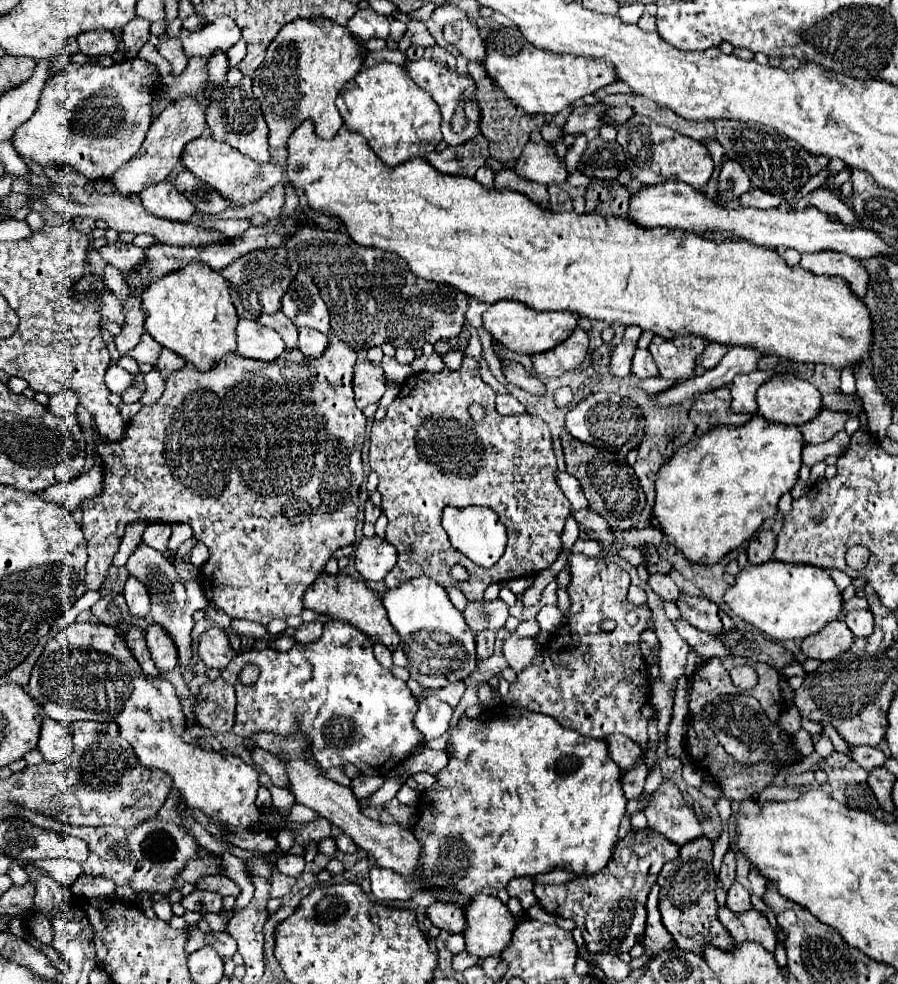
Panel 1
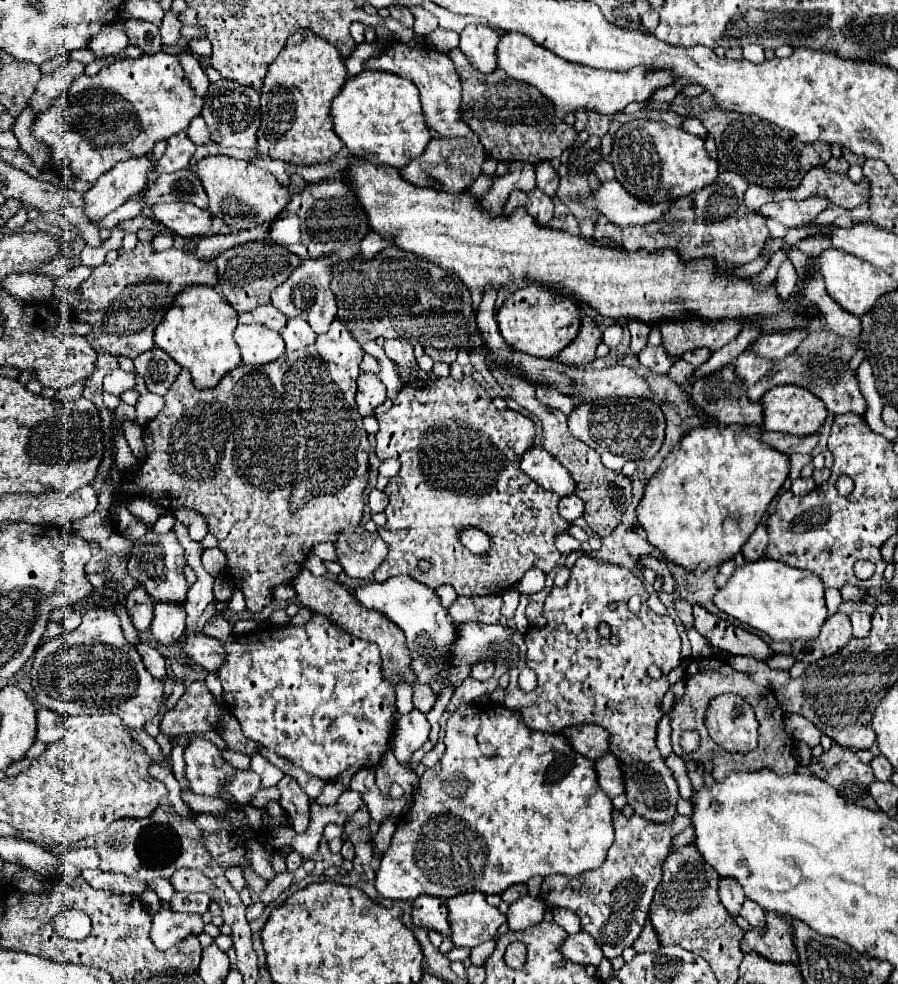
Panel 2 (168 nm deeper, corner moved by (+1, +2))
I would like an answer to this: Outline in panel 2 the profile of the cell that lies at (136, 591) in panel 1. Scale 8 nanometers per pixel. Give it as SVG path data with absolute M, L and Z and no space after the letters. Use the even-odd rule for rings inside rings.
M143 587L133 589L127 599L125 599L125 609L133 621L133 627L143 633L151 627L153 621L153 601L147 595L147 591L143 591Z

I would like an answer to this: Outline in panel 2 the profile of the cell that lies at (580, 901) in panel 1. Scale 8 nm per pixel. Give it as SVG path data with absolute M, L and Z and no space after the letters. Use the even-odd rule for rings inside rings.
M613 811L615 841L607 851L605 863L599 869L585 871L577 877L549 875L547 879L543 879L543 887L541 887L539 897L547 907L569 907L569 909L573 909L581 917L581 929L587 931L589 935L593 935L593 939L599 943L599 947L607 959L615 959L621 955L621 951L625 947L631 947L637 941L637 937L639 937L639 933L647 921L647 913L649 913L649 905L651 905L655 887L661 881L661 867L669 855L671 839L673 839L673 835L681 833L689 825L691 825L691 819L685 815L675 815L675 819L671 823L653 823L653 821L647 821L639 815L633 815L627 819L619 811Z

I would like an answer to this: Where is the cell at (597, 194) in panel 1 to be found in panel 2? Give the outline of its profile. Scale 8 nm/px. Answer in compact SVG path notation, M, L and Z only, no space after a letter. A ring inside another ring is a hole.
M599 215L597 223L595 223L595 239L603 245L613 245L613 247L621 247L621 227L613 225L611 221L603 219L603 215Z

